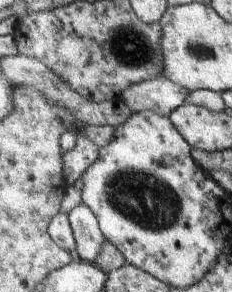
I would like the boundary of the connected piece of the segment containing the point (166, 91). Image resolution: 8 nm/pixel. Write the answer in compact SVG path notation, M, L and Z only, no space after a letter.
M161 77L132 85L123 92L122 100L133 113L151 110L169 117L186 103L189 93L183 86Z

